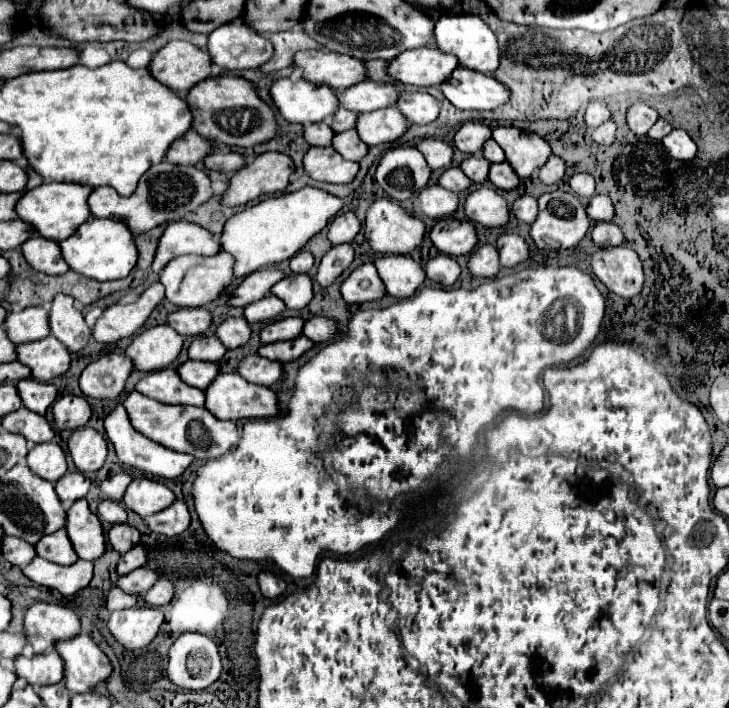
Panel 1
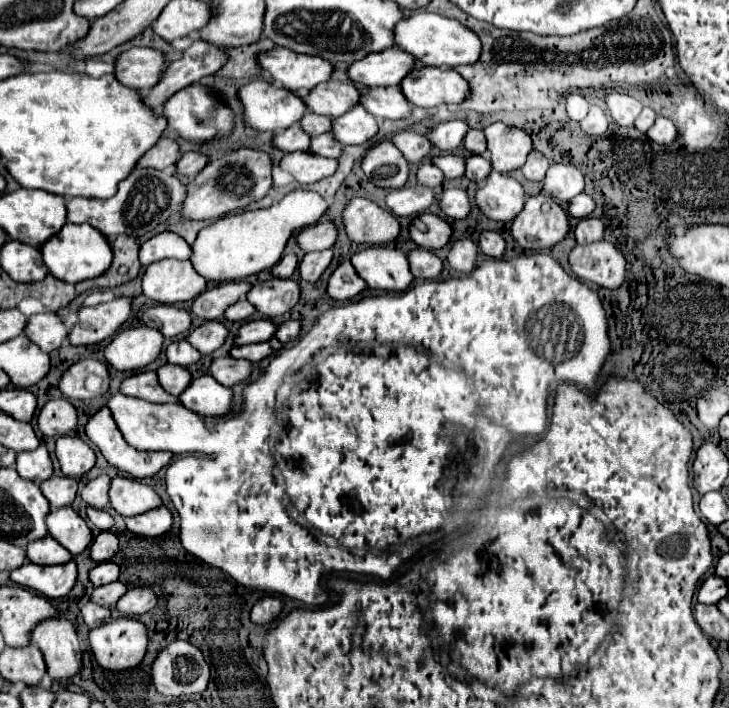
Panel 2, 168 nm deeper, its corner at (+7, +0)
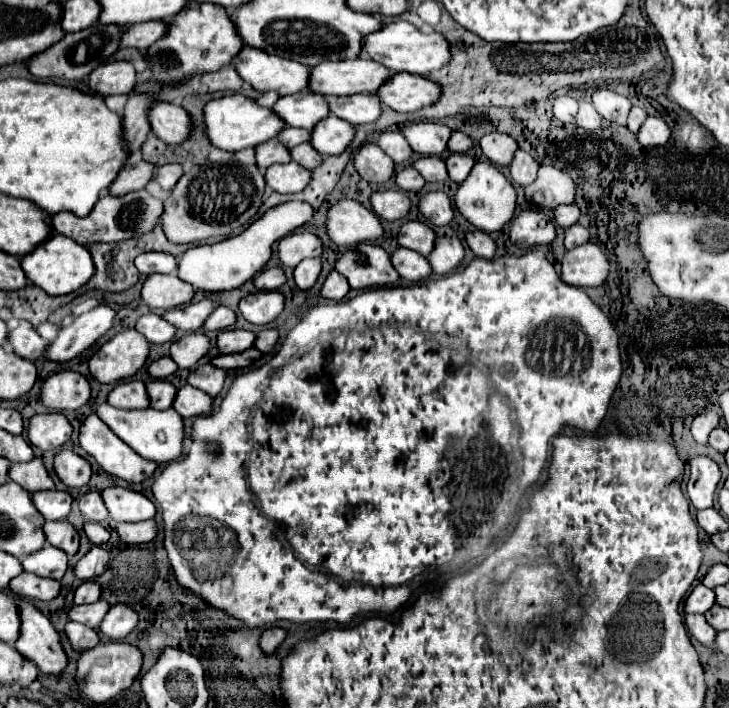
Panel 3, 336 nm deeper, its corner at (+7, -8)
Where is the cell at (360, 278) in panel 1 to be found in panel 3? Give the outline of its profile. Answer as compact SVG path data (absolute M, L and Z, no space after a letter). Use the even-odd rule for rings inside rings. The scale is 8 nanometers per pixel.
M331 271L329 277L325 279L323 287L321 287L321 295L327 297L327 299L333 299L333 301L345 299L349 291L351 291L351 287L349 287L347 279L341 273L337 273L337 271Z

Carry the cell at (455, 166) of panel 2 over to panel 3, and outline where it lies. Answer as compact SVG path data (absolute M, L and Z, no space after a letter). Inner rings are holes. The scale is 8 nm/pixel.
M429 155L429 157L421 157L413 163L413 167L427 179L427 181L447 181L447 167L445 167L445 159L439 155Z

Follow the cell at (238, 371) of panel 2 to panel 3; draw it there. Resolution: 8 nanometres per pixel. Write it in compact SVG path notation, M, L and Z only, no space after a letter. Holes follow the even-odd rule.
M207 363L207 365L201 365L195 371L191 371L187 383L209 393L211 397L217 397L221 393L221 387L225 385L225 379L227 379L225 369L217 369L211 363Z

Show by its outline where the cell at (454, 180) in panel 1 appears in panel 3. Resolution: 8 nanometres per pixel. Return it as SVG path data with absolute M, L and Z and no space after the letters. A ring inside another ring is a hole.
M405 167L401 169L397 175L397 185L403 189L403 191L421 191L425 187L425 179L421 177L421 173L415 169L415 167Z

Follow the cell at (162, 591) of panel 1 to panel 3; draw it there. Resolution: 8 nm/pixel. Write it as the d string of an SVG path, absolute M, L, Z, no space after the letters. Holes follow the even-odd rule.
M117 603L109 609L105 619L99 625L99 633L107 635L111 641L125 639L139 623L139 613L133 605Z

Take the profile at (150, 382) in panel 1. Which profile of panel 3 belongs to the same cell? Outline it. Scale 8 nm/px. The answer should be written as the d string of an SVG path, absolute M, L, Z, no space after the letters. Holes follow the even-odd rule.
M137 379L117 385L109 393L107 403L117 407L117 409L147 409L151 405L147 389L145 389L145 383L137 381Z

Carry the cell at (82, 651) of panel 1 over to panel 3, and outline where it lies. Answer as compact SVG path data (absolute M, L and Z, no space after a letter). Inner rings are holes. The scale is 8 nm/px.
M17 599L21 607L21 635L15 649L31 659L41 673L61 675L67 667L67 653L61 645L61 637L51 621L29 601Z

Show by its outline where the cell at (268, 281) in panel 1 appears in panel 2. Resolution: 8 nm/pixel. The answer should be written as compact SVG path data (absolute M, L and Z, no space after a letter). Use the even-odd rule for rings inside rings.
M237 281L237 283L227 283L227 285L217 285L213 289L207 289L195 297L191 313L205 321L221 319L225 307L229 307L233 301L239 301L241 297L245 297L249 287L251 285Z

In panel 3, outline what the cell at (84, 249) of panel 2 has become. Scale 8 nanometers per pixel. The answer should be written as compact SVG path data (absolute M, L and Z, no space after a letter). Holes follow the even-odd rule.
M65 235L49 237L45 243L41 243L41 247L21 259L21 267L29 281L43 291L49 291L49 295L67 295L71 291L77 291L93 277L91 253L87 251L87 247L73 243L73 239L65 239Z

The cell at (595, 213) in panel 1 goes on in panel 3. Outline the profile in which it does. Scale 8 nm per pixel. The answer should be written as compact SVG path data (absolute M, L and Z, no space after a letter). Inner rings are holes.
M571 203L571 205L559 205L557 209L553 209L553 221L559 227L565 227L565 229L571 227L571 225L575 225L579 221L579 215L581 215L581 211L579 211L579 207L575 203Z

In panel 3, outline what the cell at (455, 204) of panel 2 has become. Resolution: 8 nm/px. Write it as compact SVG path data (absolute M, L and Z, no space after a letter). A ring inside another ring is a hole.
M435 191L435 193L425 193L419 201L419 211L425 215L425 219L431 225L449 225L453 221L453 203L447 197L447 193L443 191Z

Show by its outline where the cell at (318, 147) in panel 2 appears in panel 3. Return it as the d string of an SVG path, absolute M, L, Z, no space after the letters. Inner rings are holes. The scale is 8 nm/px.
M303 143L303 145L297 145L291 149L291 157L293 161L297 161L299 165L307 167L307 169L315 169L317 165L323 163L323 157L319 151L313 151L313 145L311 143Z

